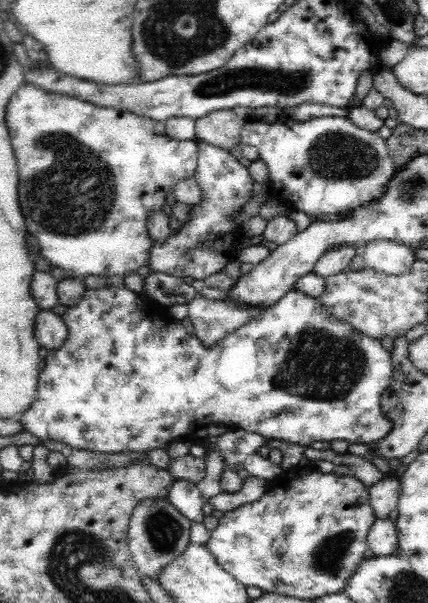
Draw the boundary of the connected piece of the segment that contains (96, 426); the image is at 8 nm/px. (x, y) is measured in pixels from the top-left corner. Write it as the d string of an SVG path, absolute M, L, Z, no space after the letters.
M125 287L97 289L97 291L88 289L85 299L77 307L69 308L62 317L69 329L69 336L61 349L50 351L43 360L33 401L18 417L23 432L33 434L38 439L59 441L73 449L95 453L133 451L147 454L153 449L167 451L173 441L189 435L195 435L197 440L215 440L232 430L257 433L265 438L309 446L313 441L332 442L335 439L345 439L349 444L367 445L385 437L390 431L390 422L383 416L380 408L381 396L393 377L392 356L389 351L383 348L379 340L362 335L347 323L338 323L335 319L326 317L326 312L322 311L322 306L315 298L302 295L299 291L289 290L277 304L269 306L261 319L247 323L210 348L205 348L195 335L188 334L179 320L165 315L162 306L152 302L148 297L142 298L137 291L130 291Z

